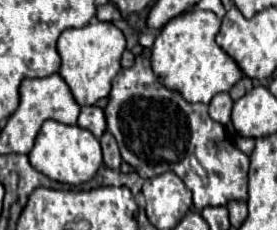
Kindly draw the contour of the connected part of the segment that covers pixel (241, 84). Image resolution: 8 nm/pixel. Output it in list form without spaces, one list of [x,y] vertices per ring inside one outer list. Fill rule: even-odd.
[[[242,77],[234,87],[232,87],[232,91],[230,91],[230,97],[236,101],[236,99],[240,99],[244,93],[248,93],[252,89],[252,81],[248,79],[248,77]]]

